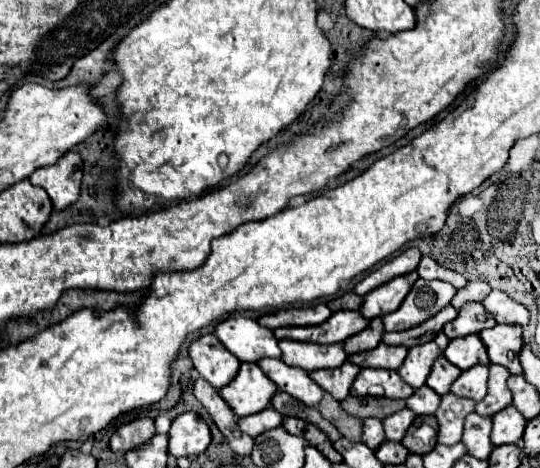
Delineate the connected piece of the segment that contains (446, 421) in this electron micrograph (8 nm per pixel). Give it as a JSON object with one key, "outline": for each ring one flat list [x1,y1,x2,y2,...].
{"outline":[[447,393,441,397,439,411,435,413,439,421,439,433,437,439,443,445,455,445,463,437,463,421,469,413,475,411,475,401,473,399,463,399,453,393]]}

